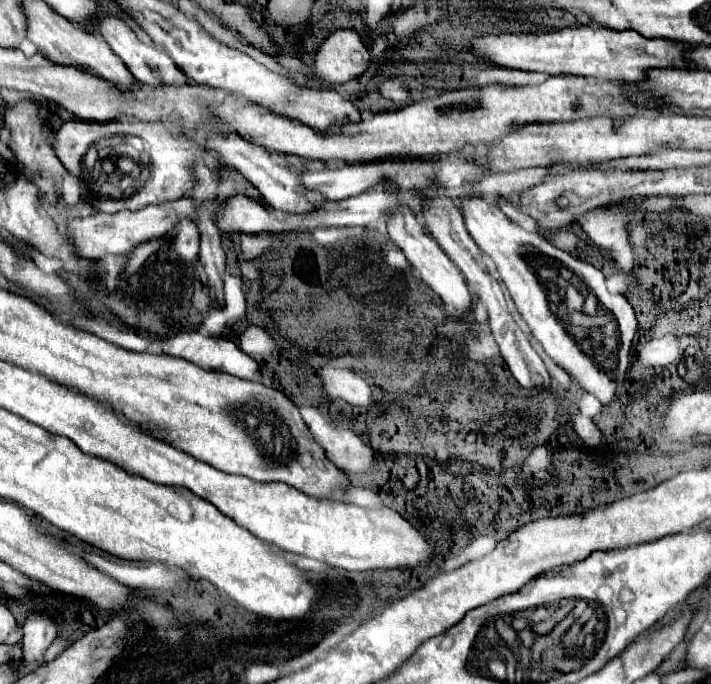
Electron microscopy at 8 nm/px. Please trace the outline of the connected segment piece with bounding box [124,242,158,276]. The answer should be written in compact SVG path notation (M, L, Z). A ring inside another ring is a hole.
M144 242L144 244L140 244L138 248L134 248L134 252L130 254L130 258L128 258L128 266L126 266L126 276L130 276L130 274L134 274L144 262L146 262L146 258L152 254L152 252L156 252L158 250L158 242Z

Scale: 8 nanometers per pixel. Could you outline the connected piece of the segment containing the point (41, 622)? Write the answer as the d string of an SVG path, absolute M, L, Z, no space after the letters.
M34 614L26 620L22 626L24 640L22 640L22 652L24 652L24 664L26 666L42 666L46 664L46 650L56 638L56 622L52 622L46 616Z

